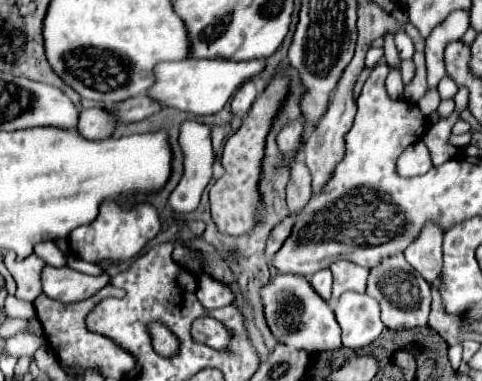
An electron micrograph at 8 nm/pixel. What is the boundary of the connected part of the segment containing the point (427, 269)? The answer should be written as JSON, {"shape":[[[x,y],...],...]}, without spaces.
{"shape":[[[428,223],[416,241],[404,251],[406,261],[432,283],[442,269],[442,233],[436,225]]]}

